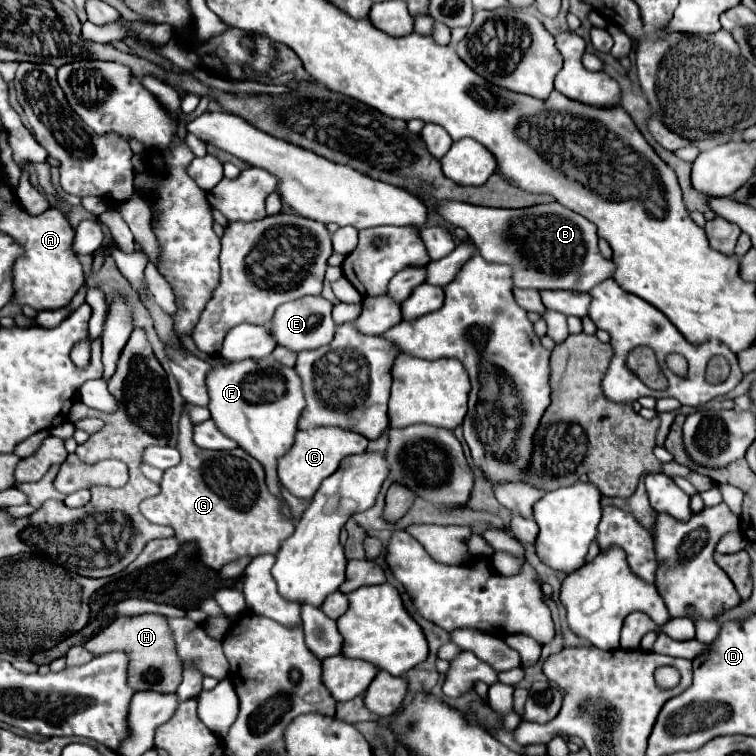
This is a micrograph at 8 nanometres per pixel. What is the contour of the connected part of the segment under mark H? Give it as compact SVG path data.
M140 614L140 616L118 616L108 628L100 634L92 636L86 644L94 656L122 650L130 656L128 664L128 678L134 690L156 690L156 692L174 692L182 682L182 668L184 662L176 654L176 644L172 630L168 626L168 618L160 614Z

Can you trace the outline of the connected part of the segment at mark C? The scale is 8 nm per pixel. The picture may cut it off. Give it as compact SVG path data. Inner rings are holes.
M336 426L300 430L294 442L294 448L290 448L290 452L278 458L278 478L294 496L312 498L318 486L322 484L322 480L328 478L338 468L342 458L366 452L366 446L368 446L366 436L352 430L336 428Z

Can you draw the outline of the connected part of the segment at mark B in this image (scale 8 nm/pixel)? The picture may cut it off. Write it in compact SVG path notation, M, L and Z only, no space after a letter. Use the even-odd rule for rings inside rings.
M444 200L442 204L434 204L434 212L452 226L464 228L486 260L510 264L514 268L516 288L544 290L546 286L586 286L578 292L590 292L614 274L614 262L606 260L598 250L596 226L558 202L506 210Z

